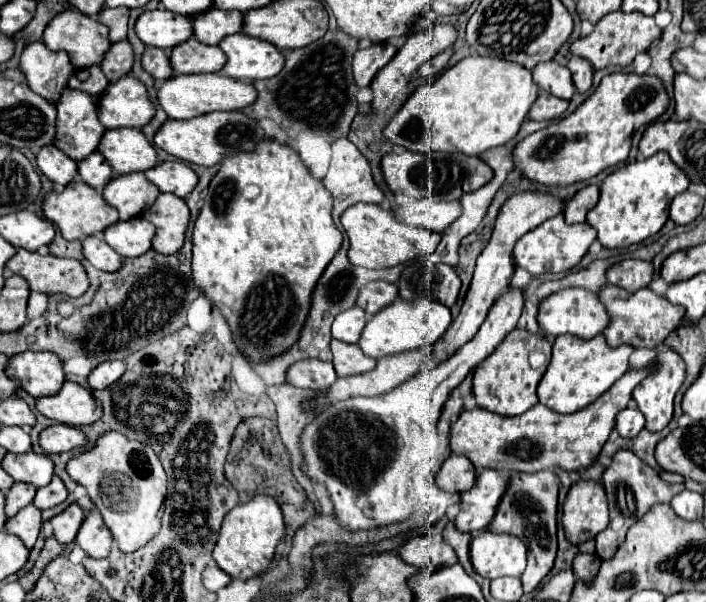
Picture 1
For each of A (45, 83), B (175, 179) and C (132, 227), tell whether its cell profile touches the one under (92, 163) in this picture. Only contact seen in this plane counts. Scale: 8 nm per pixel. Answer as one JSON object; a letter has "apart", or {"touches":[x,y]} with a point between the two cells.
{"A":"apart","B":"apart","C":"apart"}

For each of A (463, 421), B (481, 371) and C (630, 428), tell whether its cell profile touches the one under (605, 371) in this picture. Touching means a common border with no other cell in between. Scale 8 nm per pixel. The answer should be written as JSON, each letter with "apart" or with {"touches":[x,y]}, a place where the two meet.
{"A":{"touches":[585,405]},"B":{"touches":[544,372]},"C":"apart"}

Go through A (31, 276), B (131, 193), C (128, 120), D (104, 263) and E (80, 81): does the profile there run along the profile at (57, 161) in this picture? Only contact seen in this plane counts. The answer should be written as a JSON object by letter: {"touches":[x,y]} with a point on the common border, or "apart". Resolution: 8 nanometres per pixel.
{"A":"apart","B":"apart","C":"apart","D":"apart","E":"apart"}

